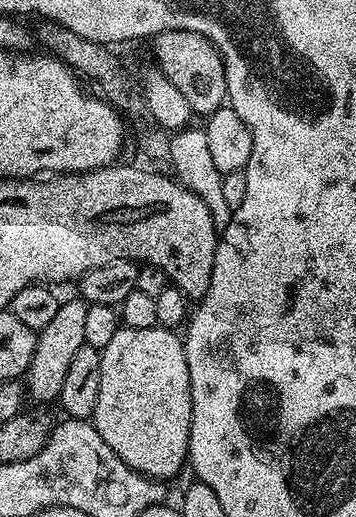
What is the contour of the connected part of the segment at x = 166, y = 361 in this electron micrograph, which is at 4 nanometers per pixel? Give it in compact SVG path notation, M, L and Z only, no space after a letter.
M120 328L113 339L101 351L101 387L97 390L97 407L93 418L95 429L113 447L117 459L121 459L133 471L137 471L146 477L154 477L156 481L166 482L167 477L175 477L182 471L183 465L188 464L187 448L189 447L189 435L191 434L191 384L189 383L189 363L185 359L185 347L183 346L183 337L174 329L146 329L137 331L136 329Z

